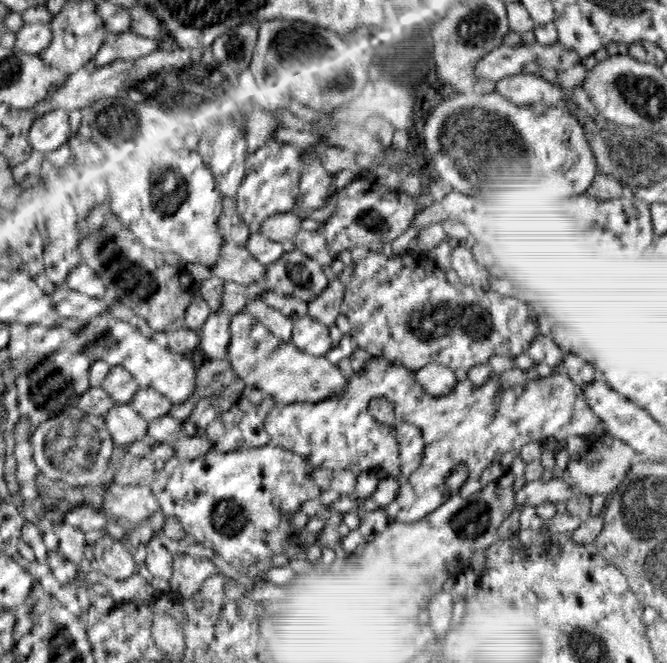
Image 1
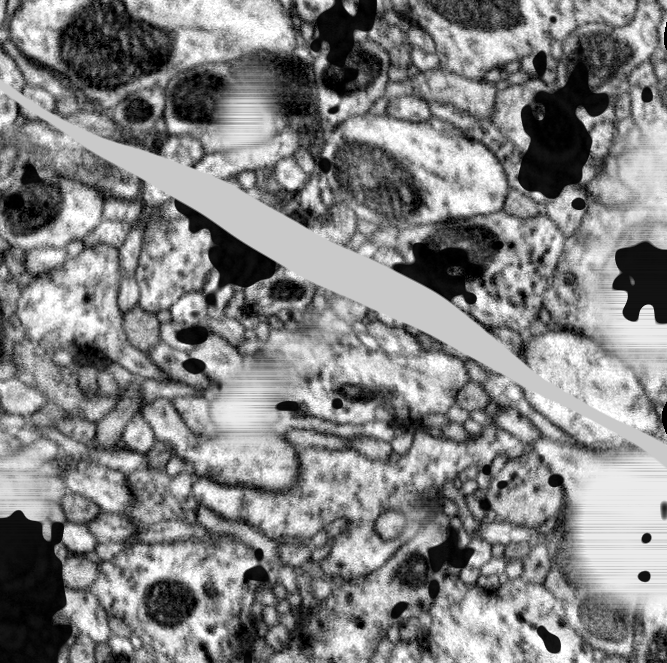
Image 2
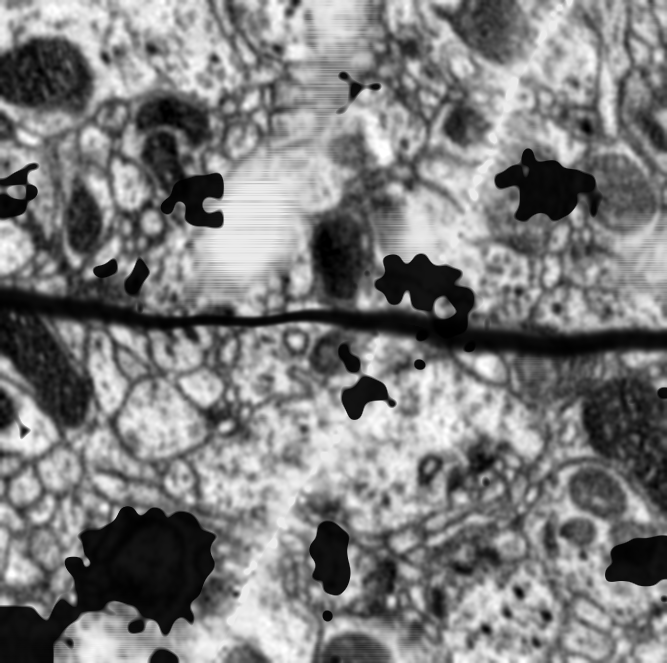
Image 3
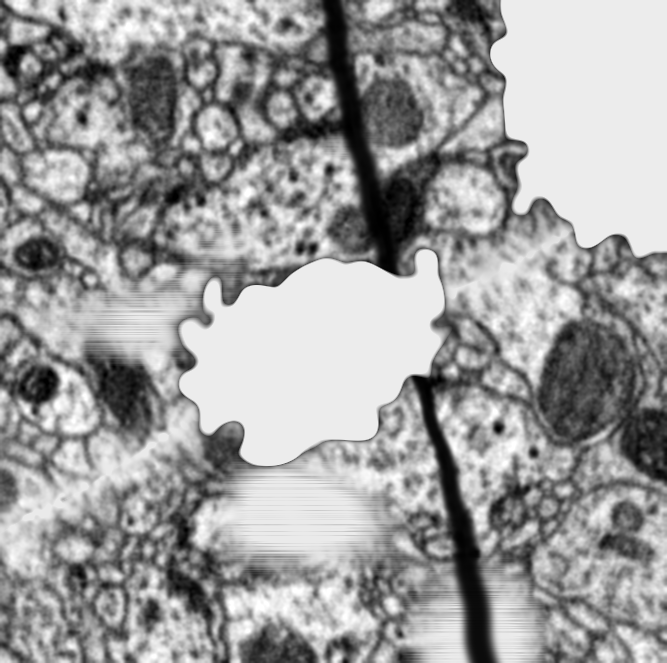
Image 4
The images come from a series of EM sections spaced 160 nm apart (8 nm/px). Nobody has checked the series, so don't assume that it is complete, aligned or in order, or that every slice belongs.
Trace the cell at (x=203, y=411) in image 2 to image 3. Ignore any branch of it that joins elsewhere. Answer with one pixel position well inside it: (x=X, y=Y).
(x=123, y=334)

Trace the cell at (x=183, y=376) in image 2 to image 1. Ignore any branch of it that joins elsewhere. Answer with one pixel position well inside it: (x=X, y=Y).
(x=236, y=264)

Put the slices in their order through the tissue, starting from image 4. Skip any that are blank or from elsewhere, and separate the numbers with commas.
4, 3, 1, 2

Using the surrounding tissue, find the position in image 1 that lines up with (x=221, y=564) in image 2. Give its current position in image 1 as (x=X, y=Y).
(x=289, y=485)

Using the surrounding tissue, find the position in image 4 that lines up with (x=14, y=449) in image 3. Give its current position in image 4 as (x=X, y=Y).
(x=71, y=432)

